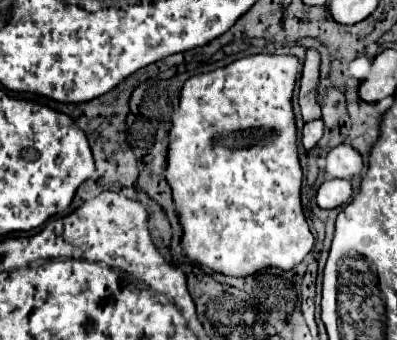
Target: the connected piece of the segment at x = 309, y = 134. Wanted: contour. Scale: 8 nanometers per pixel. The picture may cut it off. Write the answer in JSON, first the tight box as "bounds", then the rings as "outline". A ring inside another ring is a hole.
{"bounds":[302,118,324,150],"outline":[[[322,118],[306,122],[304,130],[302,130],[302,146],[308,148],[308,150],[314,148],[318,144],[318,140],[322,138],[322,134],[324,134],[324,122],[322,122]]]}

